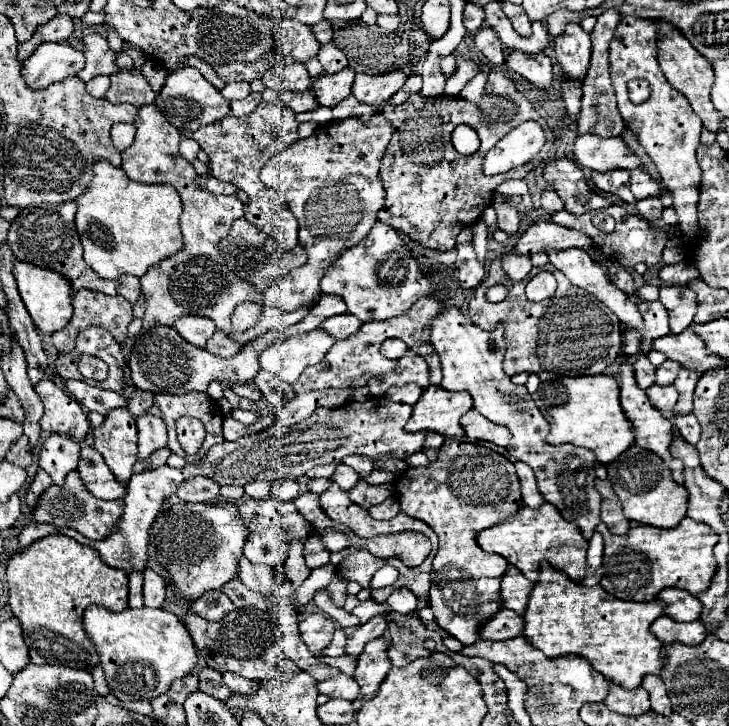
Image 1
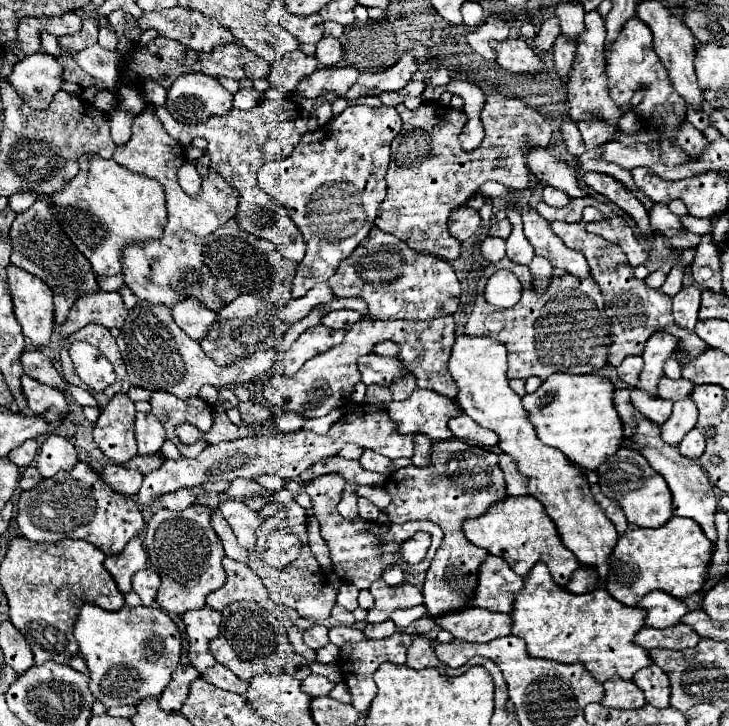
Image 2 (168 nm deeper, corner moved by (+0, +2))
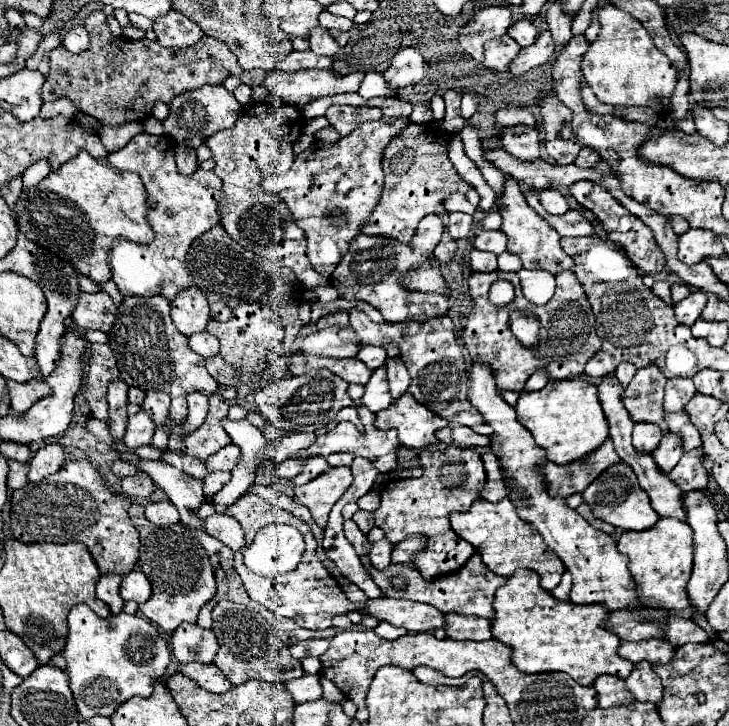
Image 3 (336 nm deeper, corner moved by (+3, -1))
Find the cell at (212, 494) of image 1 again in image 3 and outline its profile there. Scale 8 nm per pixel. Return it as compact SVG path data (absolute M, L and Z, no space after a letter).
M160 501L160 503L148 503L146 505L146 517L156 525L170 525L180 521L178 509L172 505L172 501Z

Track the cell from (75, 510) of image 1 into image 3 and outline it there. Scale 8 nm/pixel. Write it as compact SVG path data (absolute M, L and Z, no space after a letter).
M76 459L66 463L58 473L48 475L40 483L28 483L12 493L12 533L22 543L72 543L80 541L90 549L96 565L104 573L126 575L138 561L140 537L128 515L132 501L124 493L112 493L98 469Z

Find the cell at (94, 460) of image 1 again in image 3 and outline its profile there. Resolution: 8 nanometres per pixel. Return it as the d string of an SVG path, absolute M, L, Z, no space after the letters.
M138 473L134 477L124 477L122 479L122 491L128 497L148 497L154 489L156 487L146 473Z

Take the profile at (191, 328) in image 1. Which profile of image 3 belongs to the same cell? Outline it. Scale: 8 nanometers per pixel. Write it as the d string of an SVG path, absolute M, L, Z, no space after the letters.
M198 287L184 289L176 295L172 301L172 321L176 329L186 337L206 329L210 321L210 309L204 293L200 293Z

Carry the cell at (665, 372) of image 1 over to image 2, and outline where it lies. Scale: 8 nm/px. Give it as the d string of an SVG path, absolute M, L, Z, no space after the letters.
M661 378L659 380L659 396L677 402L679 398L687 398L693 390L693 382L679 378L679 380L669 380L669 378Z

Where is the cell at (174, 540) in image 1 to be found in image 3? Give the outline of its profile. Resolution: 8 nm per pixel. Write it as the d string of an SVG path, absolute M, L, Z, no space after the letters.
M132 503L128 513L140 533L140 569L152 583L152 597L144 605L140 605L140 611L150 621L158 623L166 633L174 633L174 629L182 621L196 623L200 609L216 593L214 569L204 547L200 545L196 535L182 523L158 527L148 521L140 503Z

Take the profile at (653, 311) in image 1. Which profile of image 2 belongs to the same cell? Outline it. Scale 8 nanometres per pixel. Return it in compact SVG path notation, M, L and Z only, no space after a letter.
M653 334L647 344L645 344L645 352L643 352L643 372L639 376L639 390L647 390L647 394L655 394L657 396L657 384L659 378L663 376L663 364L665 360L673 354L675 350L675 338L671 334Z

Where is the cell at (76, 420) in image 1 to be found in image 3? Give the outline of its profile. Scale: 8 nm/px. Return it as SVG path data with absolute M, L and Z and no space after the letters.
M8 381L10 405L18 415L24 415L38 399L52 395L52 389L44 381L28 381L24 385L16 381Z

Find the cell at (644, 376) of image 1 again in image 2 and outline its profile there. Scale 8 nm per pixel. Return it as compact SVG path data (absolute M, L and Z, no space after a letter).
M627 356L627 358L617 366L619 378L621 378L625 384L629 384L629 386L637 386L641 370L643 370L643 358L641 358L641 356Z

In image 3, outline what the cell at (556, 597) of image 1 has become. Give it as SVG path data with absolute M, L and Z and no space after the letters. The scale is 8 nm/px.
M518 569L508 577L506 585L496 591L494 599L496 621L492 623L494 639L514 647L512 663L524 673L564 671L580 685L592 685L600 675L616 675L626 679L634 669L632 661L618 655L620 637L606 629L608 609L600 603L576 605L570 601L558 601L546 589L540 587L536 571Z

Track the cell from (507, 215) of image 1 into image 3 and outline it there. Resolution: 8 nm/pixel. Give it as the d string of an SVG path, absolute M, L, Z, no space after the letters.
M498 229L498 231L480 231L478 237L474 239L474 247L480 251L492 251L500 255L506 249L508 237Z

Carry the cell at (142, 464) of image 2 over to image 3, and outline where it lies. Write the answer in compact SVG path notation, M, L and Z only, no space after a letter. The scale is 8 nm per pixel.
M122 459L114 461L114 465L112 465L112 473L114 473L114 475L118 475L118 477L136 475L138 471L140 471L140 469L138 469L134 463L130 463L130 461L122 461Z

